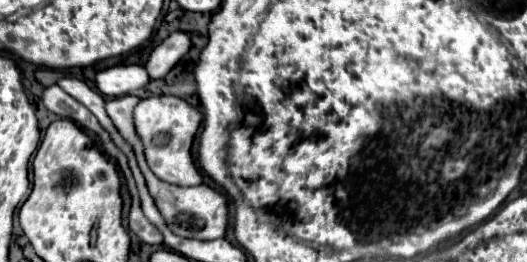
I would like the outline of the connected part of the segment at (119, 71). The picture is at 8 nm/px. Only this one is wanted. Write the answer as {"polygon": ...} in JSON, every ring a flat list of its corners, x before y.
{"polygon":[[118,64,98,72,96,76,98,90,110,98,126,96,138,88,144,88,148,82,150,82,150,76,146,68,140,64,128,64,128,66]]}

